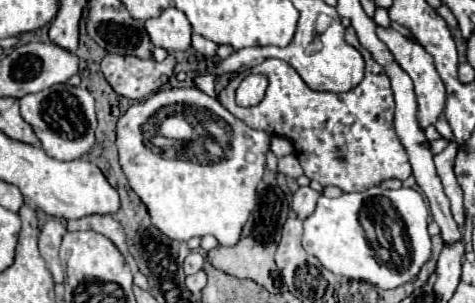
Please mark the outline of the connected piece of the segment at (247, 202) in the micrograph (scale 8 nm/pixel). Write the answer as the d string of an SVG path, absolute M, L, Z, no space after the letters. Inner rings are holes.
M180 87L155 92L153 96L149 96L143 102L133 104L117 122L117 148L119 148L119 162L121 168L129 180L129 186L133 188L133 192L141 198L141 202L147 206L147 212L151 216L151 222L155 228L159 228L167 238L177 240L177 242L187 242L193 236L205 236L205 234L213 234L221 246L233 246L239 240L241 228L245 226L251 210L257 204L257 184L263 178L265 172L265 156L269 152L269 134L263 130L253 130L249 128L245 122L241 122L239 118L235 118L231 112L227 112L221 102L217 98L212 98L195 87ZM171 104L191 105L198 108L206 108L213 115L223 118L226 124L231 126L231 150L227 154L225 160L221 160L219 164L195 164L191 160L164 157L163 155L153 154L151 149L144 144L142 126L143 122L147 122L151 116L155 116L155 112L163 106L171 106Z

